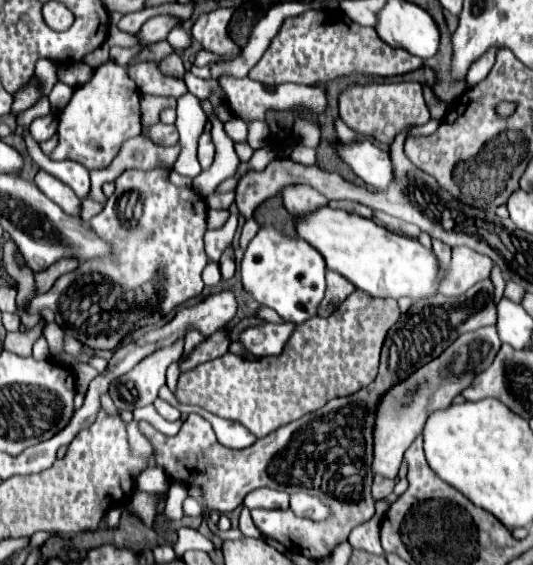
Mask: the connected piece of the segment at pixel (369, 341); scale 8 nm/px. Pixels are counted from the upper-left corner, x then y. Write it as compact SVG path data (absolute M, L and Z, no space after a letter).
M356 289L330 317L312 317L304 325L298 325L284 351L276 357L260 357L260 359L244 359L234 353L226 353L218 359L198 365L196 369L182 373L178 379L178 387L174 391L176 399L184 405L198 405L218 417L238 421L246 425L256 437L264 437L278 427L300 419L306 413L312 413L326 405L330 399L352 395L358 389L366 387L374 381L380 363L380 349L388 329L398 321L400 309L396 299L376 299L368 297L368 293Z

